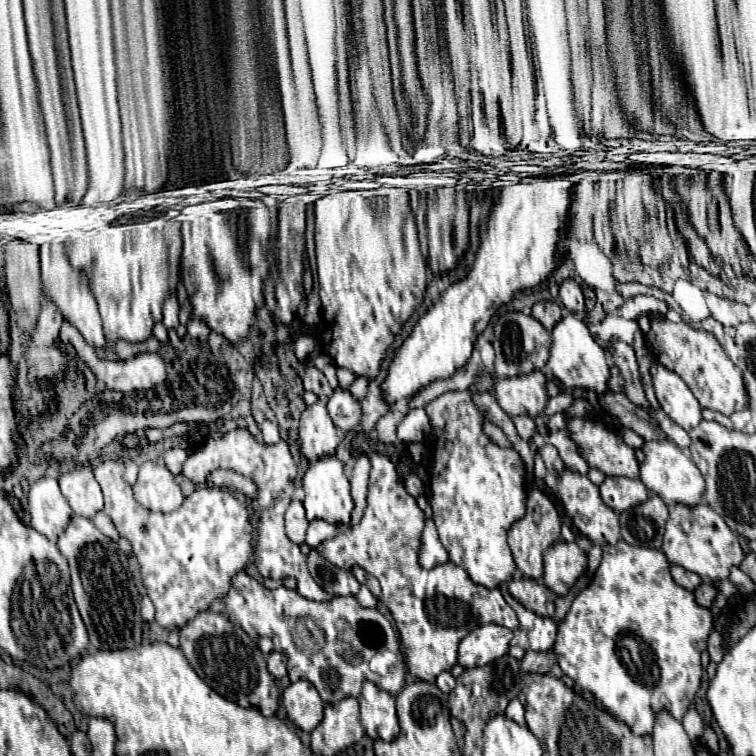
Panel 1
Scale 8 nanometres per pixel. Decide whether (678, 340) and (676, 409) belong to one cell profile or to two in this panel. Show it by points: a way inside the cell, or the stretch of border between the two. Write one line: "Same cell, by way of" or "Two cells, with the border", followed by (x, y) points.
Two cells, with the border (655, 362), (661, 363), (661, 365), (675, 371), (687, 383), (702, 409)

